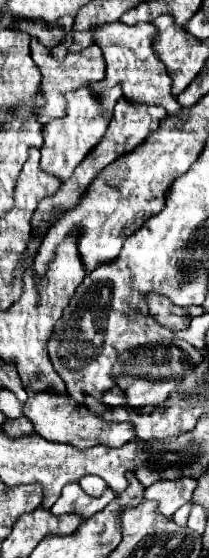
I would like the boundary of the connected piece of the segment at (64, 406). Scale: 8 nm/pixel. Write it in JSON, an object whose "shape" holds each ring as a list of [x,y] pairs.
{"shape":[[[50,391],[36,393],[36,395],[28,397],[28,401],[24,405],[24,415],[30,417],[30,421],[34,421],[34,427],[38,429],[38,433],[44,439],[56,441],[56,443],[68,443],[78,449],[94,447],[96,443],[104,443],[110,447],[122,447],[126,441],[130,441],[134,437],[134,429],[130,429],[130,425],[126,425],[126,423],[102,425],[102,421],[98,421],[96,413],[90,413],[86,407],[78,405],[70,395],[56,395]]]}

